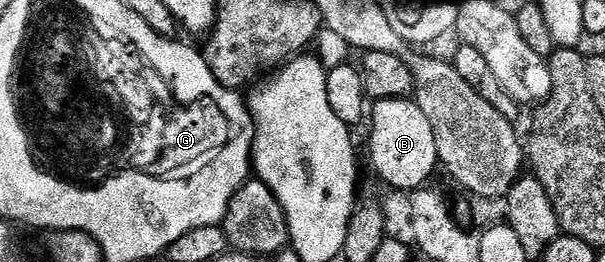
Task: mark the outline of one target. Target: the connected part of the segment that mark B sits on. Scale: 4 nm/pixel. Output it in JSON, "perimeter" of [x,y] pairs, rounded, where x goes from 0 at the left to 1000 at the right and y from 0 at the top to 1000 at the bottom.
{"perimeter":[[[650,374],[633,389],[618,389],[608,435],[612,481],[612,618],[618,649],[651,725],[683,733],[699,721],[704,695],[726,645],[721,580],[721,519],[707,443],[678,374]]]}

